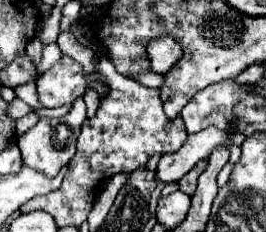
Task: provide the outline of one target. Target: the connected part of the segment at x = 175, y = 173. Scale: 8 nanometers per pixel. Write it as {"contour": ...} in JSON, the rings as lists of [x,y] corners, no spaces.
{"contour":[[[217,127],[203,129],[187,137],[185,145],[169,155],[163,155],[157,165],[157,177],[167,183],[175,183],[181,179],[199,159],[209,157],[209,153],[217,145],[242,145],[243,139],[239,133],[227,133]]]}

